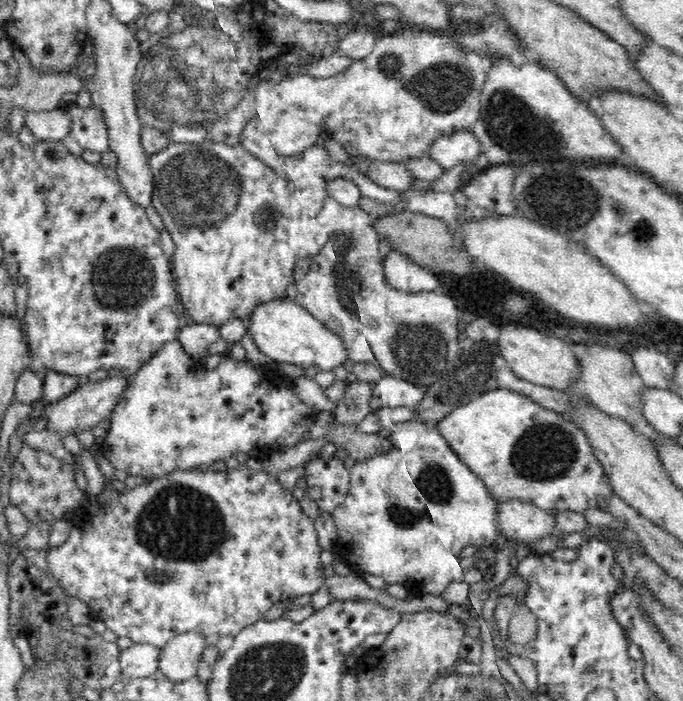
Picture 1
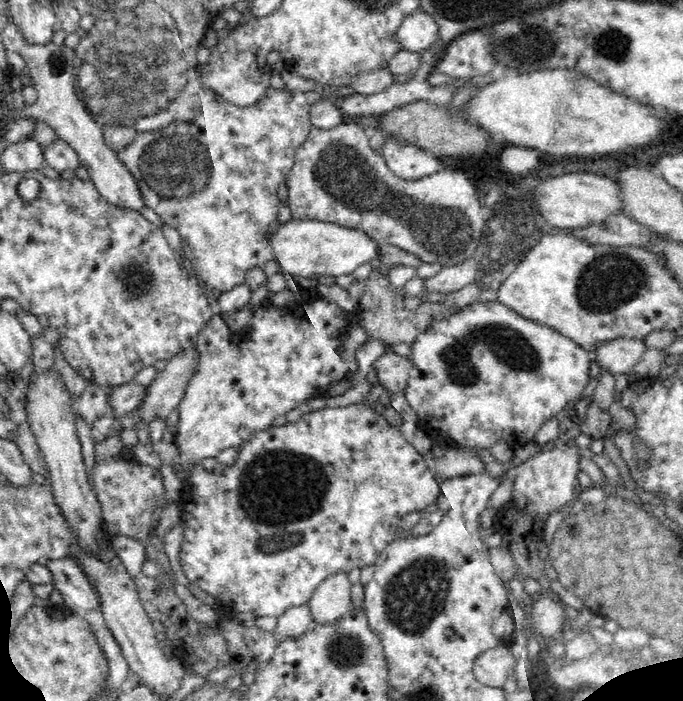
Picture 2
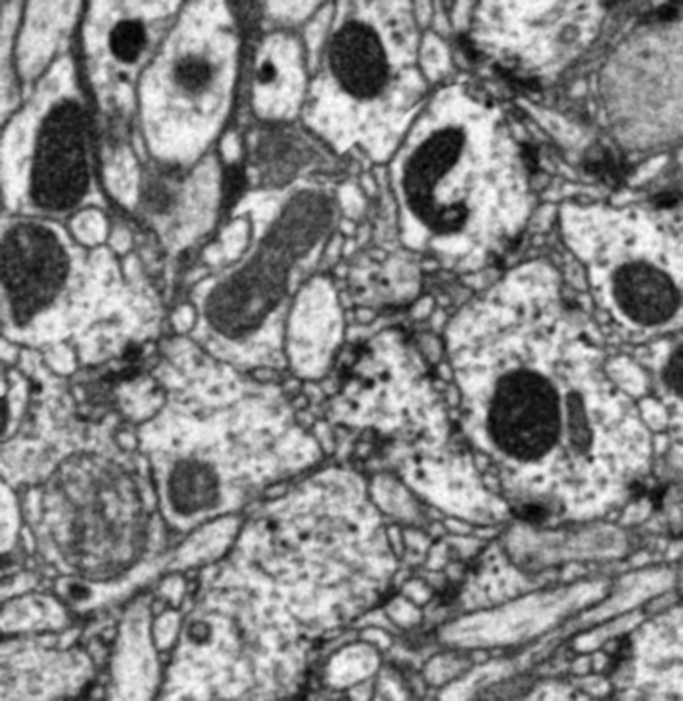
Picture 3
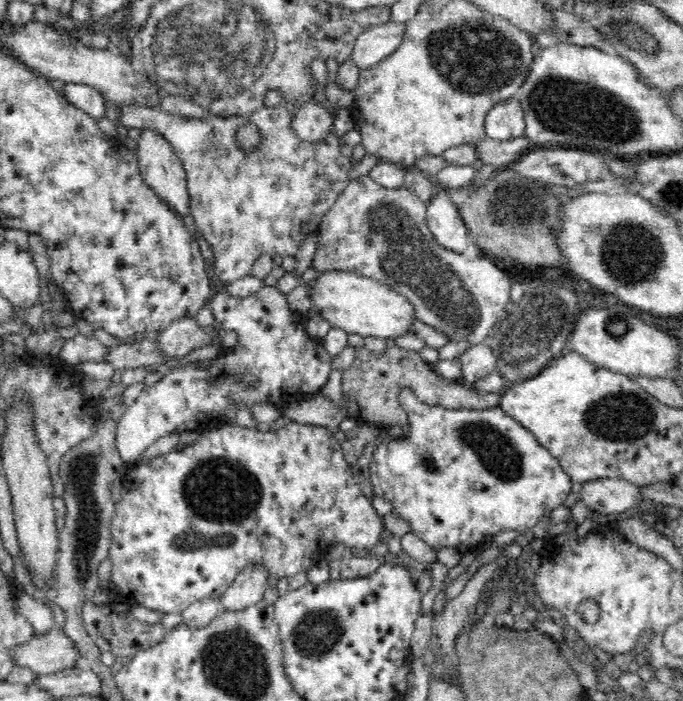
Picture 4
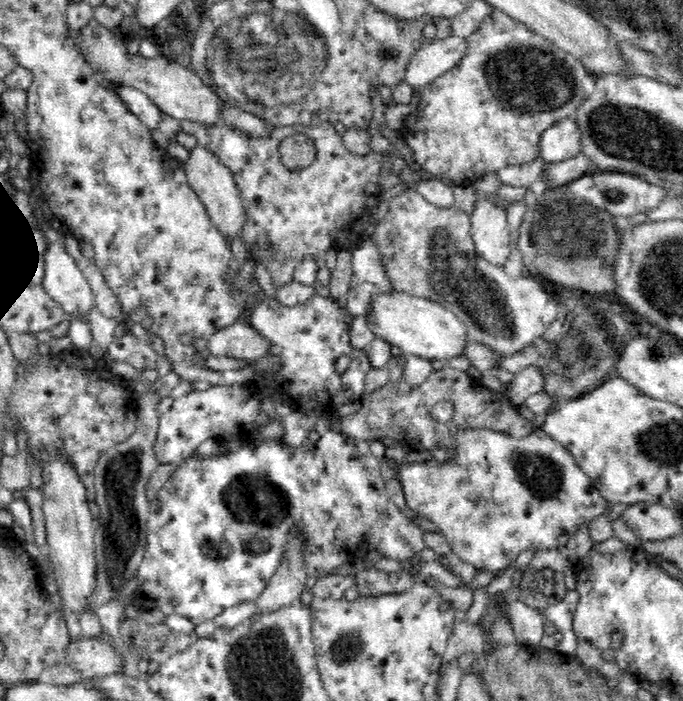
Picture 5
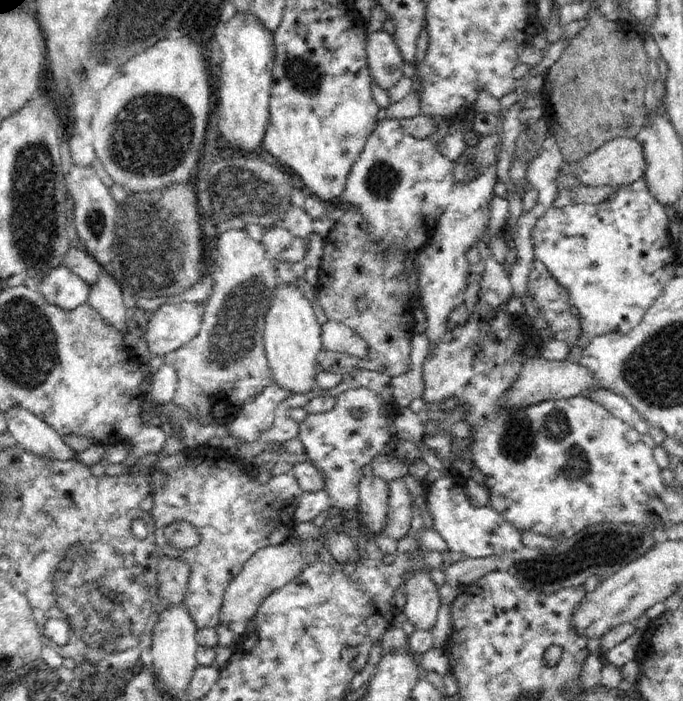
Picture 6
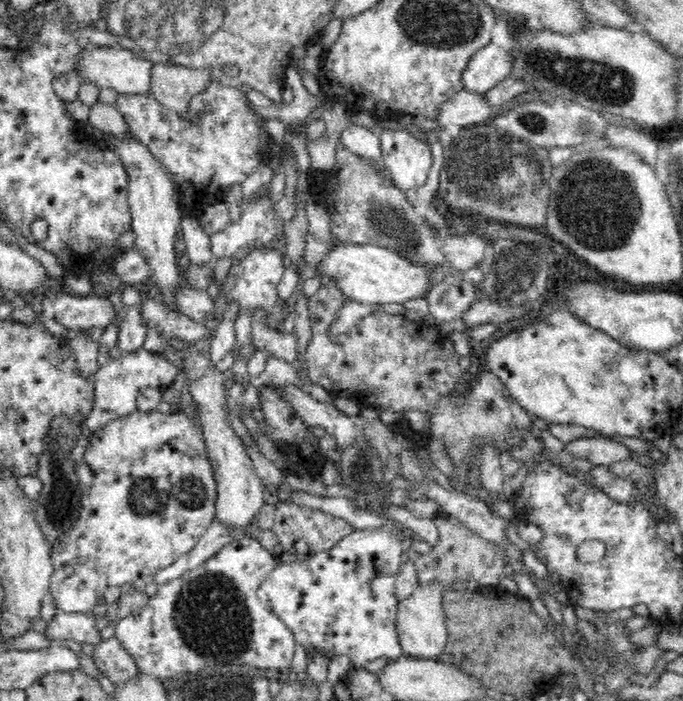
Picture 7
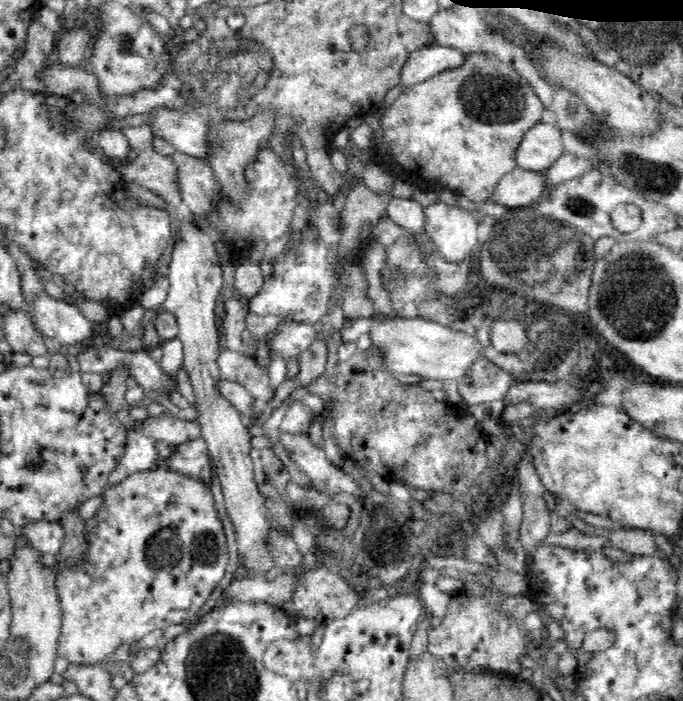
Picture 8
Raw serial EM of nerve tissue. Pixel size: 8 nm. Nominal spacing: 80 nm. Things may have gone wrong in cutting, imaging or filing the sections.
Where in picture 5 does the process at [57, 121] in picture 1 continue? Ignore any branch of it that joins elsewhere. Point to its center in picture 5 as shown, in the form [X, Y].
[148, 114]

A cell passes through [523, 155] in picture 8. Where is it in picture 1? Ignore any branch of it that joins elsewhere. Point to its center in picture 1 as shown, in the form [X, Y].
[449, 151]

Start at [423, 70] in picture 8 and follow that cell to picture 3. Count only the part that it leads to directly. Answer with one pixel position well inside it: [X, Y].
[60, 356]

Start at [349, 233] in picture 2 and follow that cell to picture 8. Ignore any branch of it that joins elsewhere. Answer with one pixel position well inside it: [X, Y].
[410, 346]

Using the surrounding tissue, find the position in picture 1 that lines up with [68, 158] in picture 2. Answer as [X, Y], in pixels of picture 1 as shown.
[103, 140]

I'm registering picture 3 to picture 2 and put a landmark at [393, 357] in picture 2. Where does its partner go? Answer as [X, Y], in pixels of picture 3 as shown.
[431, 281]

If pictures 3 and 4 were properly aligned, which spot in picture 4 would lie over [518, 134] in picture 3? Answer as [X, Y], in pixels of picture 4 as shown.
[497, 540]

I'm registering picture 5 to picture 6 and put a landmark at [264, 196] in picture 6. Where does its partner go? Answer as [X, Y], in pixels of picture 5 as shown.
[577, 359]

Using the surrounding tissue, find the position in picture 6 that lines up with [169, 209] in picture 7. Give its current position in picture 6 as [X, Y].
[289, 537]

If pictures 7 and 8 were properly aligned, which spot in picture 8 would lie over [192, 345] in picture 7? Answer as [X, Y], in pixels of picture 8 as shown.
[219, 405]

